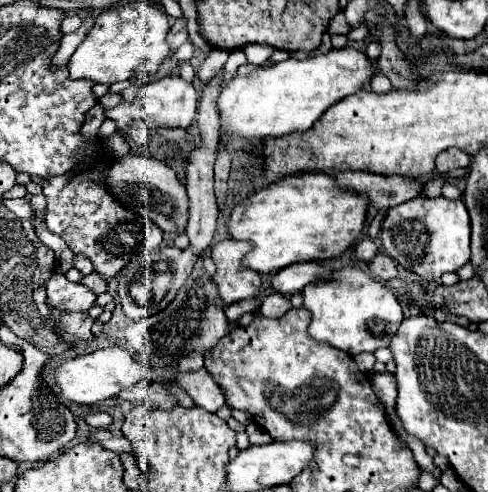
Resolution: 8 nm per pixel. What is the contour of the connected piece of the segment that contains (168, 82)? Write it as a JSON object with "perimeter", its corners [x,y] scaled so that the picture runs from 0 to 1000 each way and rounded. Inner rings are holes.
{"perimeter":[[[348,152],[348,157],[336,157],[336,161],[324,161],[324,165],[311,165],[303,169],[287,193],[279,197],[275,209],[246,209],[238,213],[234,222],[217,226],[217,238],[221,242],[234,242],[242,250],[242,262],[250,262],[254,254],[262,254],[266,242],[287,238],[287,226],[295,226],[295,238],[291,238],[291,250],[307,262],[336,262],[336,258],[369,258],[369,262],[385,262],[402,238],[402,226],[406,226],[406,205],[410,205],[410,185],[402,181],[398,169],[389,165],[377,165],[369,152]]]}

